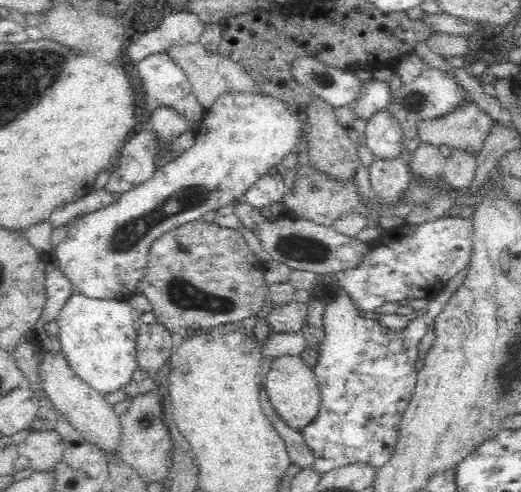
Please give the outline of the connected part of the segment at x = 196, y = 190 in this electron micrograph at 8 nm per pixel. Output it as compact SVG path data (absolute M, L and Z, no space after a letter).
M237 92L219 96L215 100L215 103L206 109L202 118L202 123L197 131L195 131L195 143L190 148L178 153L174 160L166 160L166 162L160 163L158 171L154 174L154 176L152 176L152 178L150 178L150 180L146 180L141 186L135 187L133 190L121 194L121 196L107 208L98 210L97 212L92 212L91 214L86 214L70 224L67 236L54 249L56 258L58 258L60 270L73 284L73 288L76 288L78 292L81 292L88 298L129 301L132 296L139 292L138 288L140 281L144 278L145 272L147 271L149 249L152 247L152 244L160 238L160 236L163 236L165 232L178 228L184 223L201 219L207 211L221 209L226 207L228 204L231 204L235 199L242 197L246 193L246 190L248 190L248 188L250 188L250 186L252 186L252 184L254 184L260 176L267 174L270 168L280 163L280 160L294 149L294 144L296 144L298 134L300 134L298 115L296 115L296 113L292 113L292 111L290 111L290 107L288 107L284 101L273 97L272 95Z

